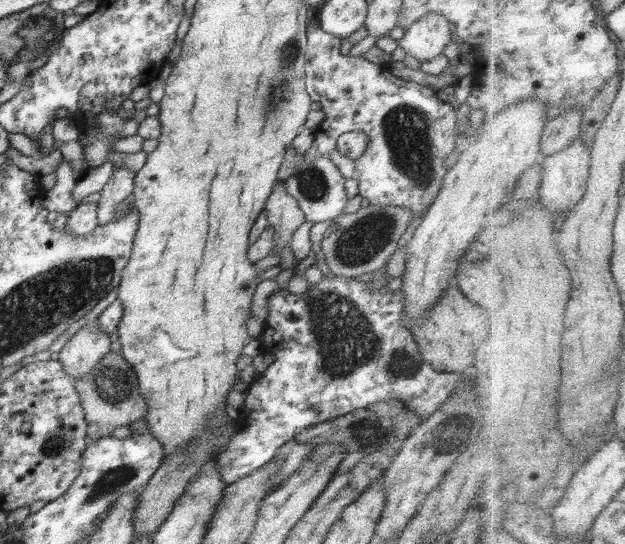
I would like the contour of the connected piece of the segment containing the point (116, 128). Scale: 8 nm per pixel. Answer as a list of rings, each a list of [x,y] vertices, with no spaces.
[[[150,98],[136,102],[137,109],[135,116],[132,119],[124,120],[117,113],[112,111],[100,113],[97,120],[100,122],[100,131],[102,135],[114,136],[114,138],[124,138],[137,136],[138,125],[142,119],[146,117],[146,108],[152,103]]]

